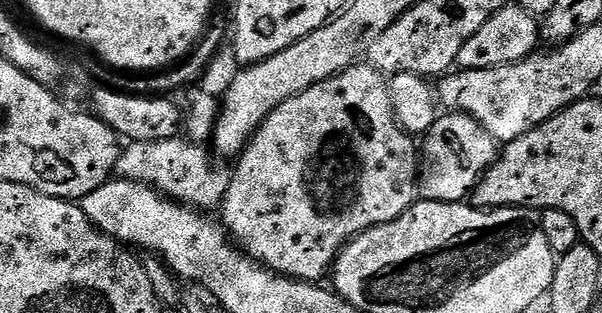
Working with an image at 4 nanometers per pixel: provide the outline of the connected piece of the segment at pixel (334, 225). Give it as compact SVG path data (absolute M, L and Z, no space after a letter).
M357 63L351 65L346 71L294 95L294 99L286 99L275 109L271 115L261 123L256 134L252 136L247 149L240 154L238 166L232 174L232 182L226 191L222 204L222 224L228 230L231 240L238 243L253 261L259 261L267 269L280 273L284 277L290 277L294 281L311 281L320 283L329 276L330 270L335 266L336 258L340 256L344 246L359 233L365 233L379 225L390 223L398 219L407 209L412 208L418 200L418 182L420 180L421 154L418 145L414 142L413 134L400 126L394 115L392 105L392 90L390 81L379 69L375 69L371 63Z

